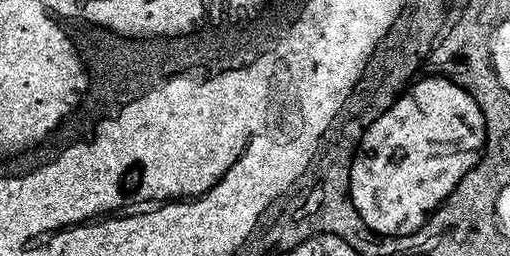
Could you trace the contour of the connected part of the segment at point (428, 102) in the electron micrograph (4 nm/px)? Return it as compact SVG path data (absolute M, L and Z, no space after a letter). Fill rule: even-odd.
M473 92L468 95L463 93L422 93L422 97L418 97L418 93L410 93L410 97L406 97L406 101L392 103L392 107L388 109L388 115L382 115L382 119L372 125L370 133L364 133L360 147L353 149L352 161L362 161L362 157L366 157L366 161L374 161L374 165L366 165L366 169L374 169L374 197L382 197L382 205L374 205L373 215L365 215L368 228L373 229L381 237L408 237L419 232L425 226L427 217L446 200L446 196L460 183L460 179L464 179L464 175L468 175L468 171L471 171L477 161L482 158L487 140L488 119L484 115L478 115L478 102L479 98Z

